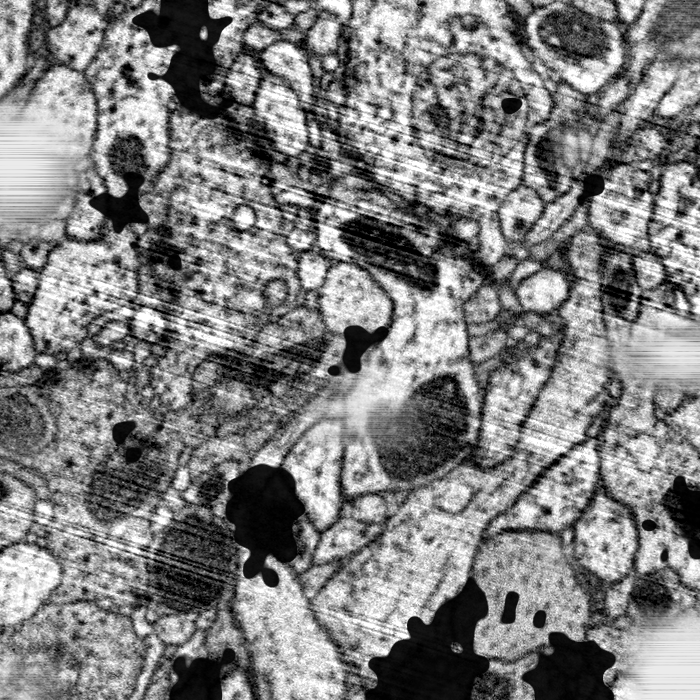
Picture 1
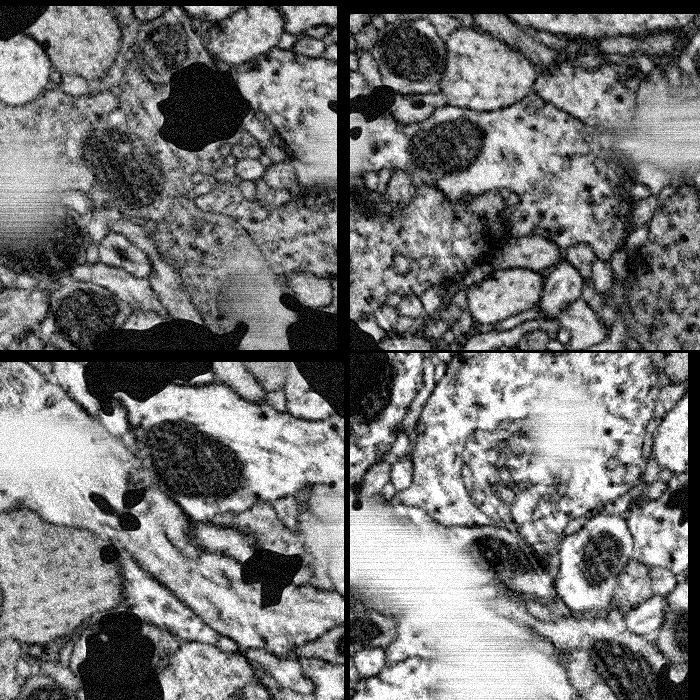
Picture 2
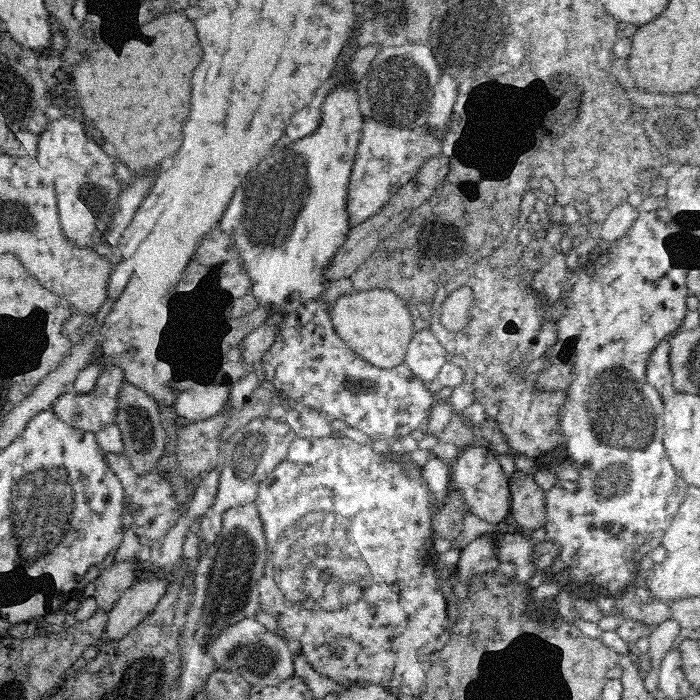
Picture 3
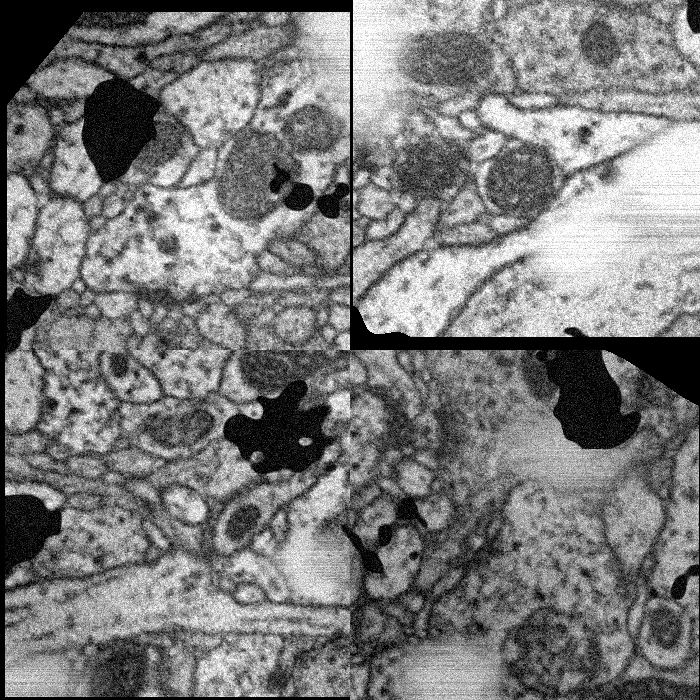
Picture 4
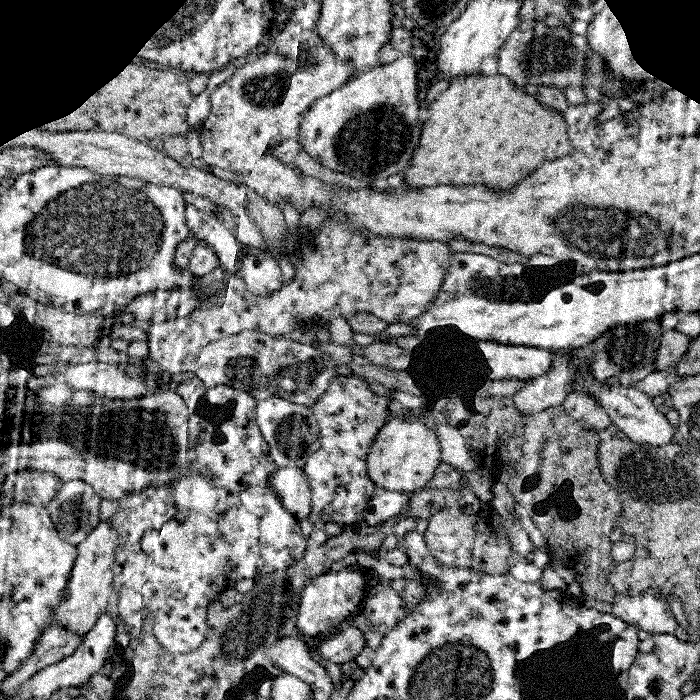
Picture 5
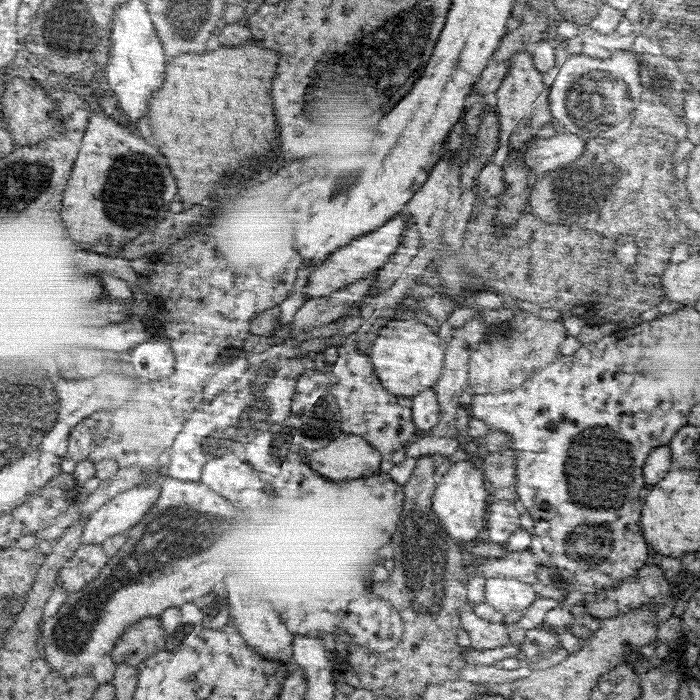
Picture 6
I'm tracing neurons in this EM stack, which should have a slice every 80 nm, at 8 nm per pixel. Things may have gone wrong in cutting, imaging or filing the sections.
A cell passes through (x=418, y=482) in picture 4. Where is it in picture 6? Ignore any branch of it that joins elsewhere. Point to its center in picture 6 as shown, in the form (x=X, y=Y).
(x=506, y=596)

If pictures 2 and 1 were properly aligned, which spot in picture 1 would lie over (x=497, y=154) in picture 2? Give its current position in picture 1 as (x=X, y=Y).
(x=141, y=113)

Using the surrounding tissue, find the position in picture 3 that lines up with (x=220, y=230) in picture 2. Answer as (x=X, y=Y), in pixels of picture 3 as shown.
(x=502, y=211)

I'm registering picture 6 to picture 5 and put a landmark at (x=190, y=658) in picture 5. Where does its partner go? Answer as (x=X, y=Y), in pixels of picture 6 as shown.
(x=405, y=644)

